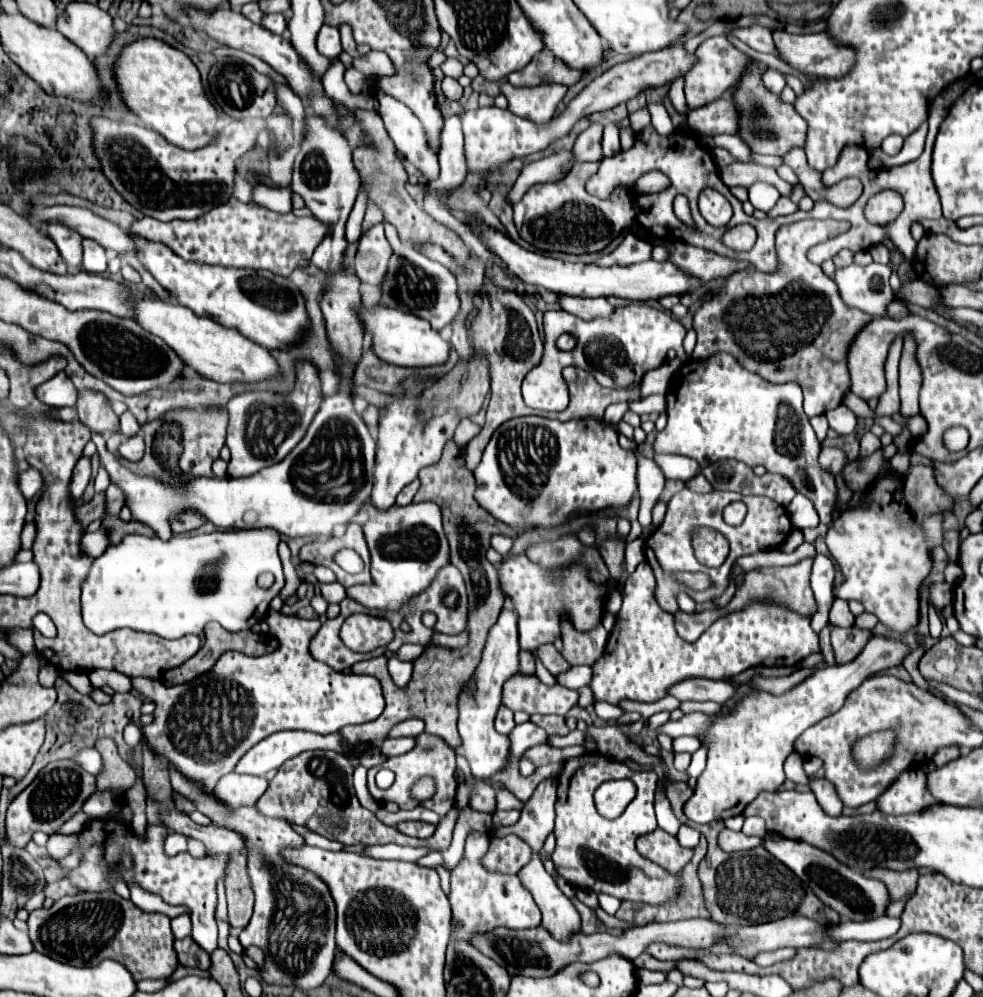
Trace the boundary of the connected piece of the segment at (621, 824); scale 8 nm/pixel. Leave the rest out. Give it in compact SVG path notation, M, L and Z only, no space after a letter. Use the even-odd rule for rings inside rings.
M591 752L567 760L563 764L557 782L559 782L555 804L557 846L553 850L553 864L569 884L593 892L605 892L619 900L643 902L651 906L659 906L679 898L683 888L681 872L671 874L667 868L643 858L635 848L637 836L653 832L657 828L653 810L653 794L657 788L655 772L649 770L631 772L625 764L601 756L599 752ZM619 778L631 778L637 786L637 796L631 800L631 804L619 818L609 820L597 812L593 792L605 780L619 780Z

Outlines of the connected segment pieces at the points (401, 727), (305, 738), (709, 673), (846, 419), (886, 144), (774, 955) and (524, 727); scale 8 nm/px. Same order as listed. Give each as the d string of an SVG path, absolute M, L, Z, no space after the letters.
M411 718L403 720L403 722L395 724L395 726L389 730L387 738L399 738L399 736L417 736L417 734L421 734L421 732L423 732L423 726L425 726L425 724L423 724L420 719Z
M291 730L291 732L279 732L279 734L271 734L271 738L263 738L263 742L259 742L259 746L253 746L235 766L235 772L239 774L253 774L253 776L265 776L269 770L279 768L285 760L293 758L295 754L301 754L305 750L337 750L345 756L361 756L367 748L377 746L377 742L373 744L361 744L361 746L349 746L345 744L345 740L339 734L329 734L329 736L319 736L315 732L303 732L303 730Z
M641 562L625 582L623 606L617 614L617 624L609 634L605 652L593 664L593 678L587 686L593 692L593 702L609 702L613 706L619 706L623 700L657 702L667 696L667 690L671 686L687 678L727 680L753 666L795 666L803 658L807 658L809 654L817 654L819 650L819 634L811 628L811 616L803 616L789 606L771 600L751 600L749 606L715 620L697 642L683 642L675 632L674 616L665 612L659 602L655 602L655 576L651 566L647 562Z
M845 404L835 408L835 410L829 410L825 416L829 420L829 426L841 436L851 434L855 430L855 426L857 426L857 416Z
M887 136L883 142L881 142L881 150L889 156L895 156L903 146L903 138L901 136Z
M783 948L783 950L775 950L775 952L759 952L755 954L755 958L751 958L757 966L771 966L775 962L781 962L781 960L787 960L795 954L795 950L791 948Z
M525 722L525 724L517 724L513 728L513 734L509 734L509 740L511 740L511 748L513 748L515 758L519 758L529 746L547 744L547 734L537 724Z

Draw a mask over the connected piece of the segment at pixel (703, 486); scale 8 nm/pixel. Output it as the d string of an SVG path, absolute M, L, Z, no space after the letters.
M699 474L699 476L691 478L691 480L687 480L685 484L687 484L687 488L697 490L697 492L709 492L709 490L711 490L711 484L703 478L703 474Z

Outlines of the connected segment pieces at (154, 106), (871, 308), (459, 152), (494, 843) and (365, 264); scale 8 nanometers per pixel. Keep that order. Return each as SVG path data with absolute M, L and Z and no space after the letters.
M137 40L121 52L119 64L115 66L115 80L131 112L153 126L171 144L197 150L217 138L217 110L203 90L199 70L185 52L161 40Z
M885 264L857 266L837 270L835 284L839 286L841 298L849 308L857 308L865 314L881 318L887 304L893 300L893 290L889 286L891 268Z
M457 116L445 120L439 138L439 166L441 176L435 180L443 188L457 190L467 176L467 164L463 154L463 132Z
M509 834L505 838L491 838L491 846L483 858L483 864L495 872L517 874L529 862L529 858L529 846L515 834Z
M379 222L367 232L363 232L359 238L359 248L353 262L355 274L359 276L361 282L379 286L385 276L389 258L391 258L391 246L385 238L383 222Z

